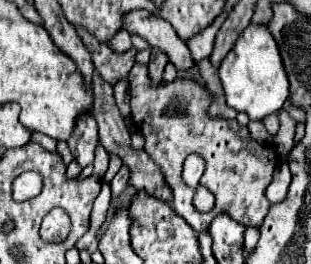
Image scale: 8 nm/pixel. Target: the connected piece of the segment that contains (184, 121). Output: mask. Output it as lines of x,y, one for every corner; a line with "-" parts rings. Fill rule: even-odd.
134,64
128,74
128,82
132,96
132,120
136,126
140,126
144,134
144,150
162,168
166,184
174,194
174,212
180,214
196,232
206,230
212,218
220,212
230,214
230,218
244,226
262,226
262,220
270,208
270,202
266,198
266,186
272,182
272,172
278,164
276,150
256,142
250,137
247,126
240,126
238,120
226,120
222,116
210,118
208,108
214,96
204,84
198,84
196,80
178,78
174,82
160,82
158,86
150,86
150,76
146,74
146,68
142,64
-
188,154
198,154
206,162
206,172
200,180
200,186
208,188
216,198
216,204
210,212
198,212
194,208
196,190
188,188
182,182
182,162

